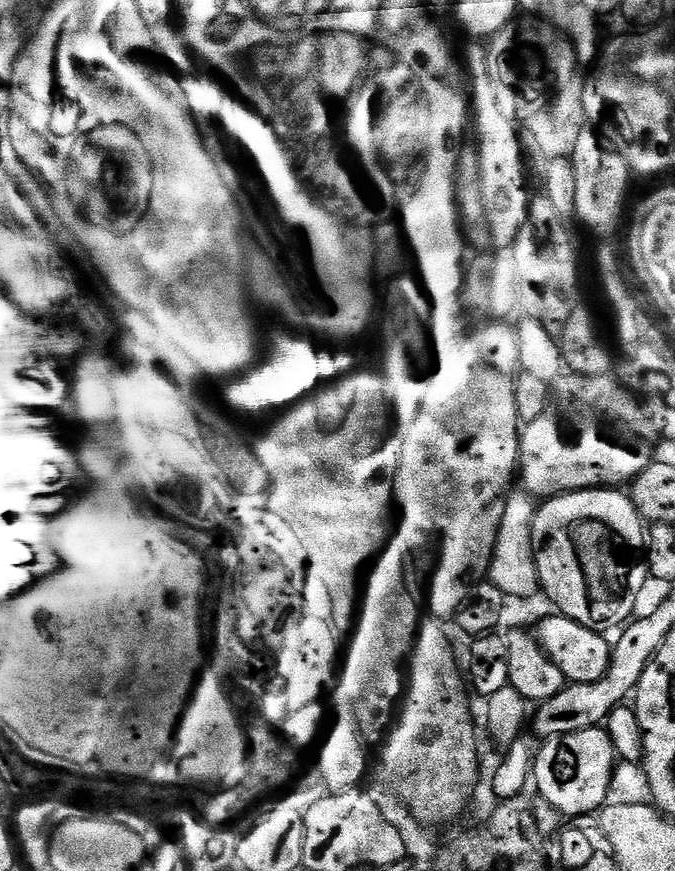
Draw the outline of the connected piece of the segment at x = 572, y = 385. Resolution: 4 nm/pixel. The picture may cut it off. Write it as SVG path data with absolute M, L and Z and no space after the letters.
M572 370L572 371L576 371L576 372L572 372L572 373L570 373L570 374L569 374L569 376L567 376L567 374L561 374L561 375L559 375L559 376L557 376L557 377L556 377L556 379L555 379L555 381L554 381L554 383L553 383L553 384L552 384L552 385L551 385L551 388L550 388L550 403L549 403L549 405L548 405L548 408L547 408L547 409L546 409L546 410L545 410L545 412L543 412L543 413L542 413L542 414L538 414L538 418L534 418L534 419L533 419L533 420L530 420L530 421L527 421L527 423L525 423L525 424L524 424L524 425L523 425L523 428L522 428L522 431L521 431L521 433L520 433L520 462L519 462L519 465L518 465L518 476L519 476L519 479L521 479L521 478L522 478L522 479L524 479L524 484L522 484L522 488L523 488L523 491L525 491L525 492L530 492L530 493L532 493L532 495L533 495L533 497L536 497L536 498L551 498L551 497L554 497L554 496L558 496L558 495L561 495L561 494L563 494L563 493L566 493L566 492L579 492L579 491L580 491L580 489L582 489L582 488L594 488L594 487L597 487L597 486L600 486L600 485L603 485L603 484L604 484L604 483L605 483L605 482L616 482L616 481L612 481L612 480L625 480L625 482L631 482L631 481L633 481L633 480L635 480L635 479L636 479L636 476L637 476L637 475L638 475L638 473L639 473L639 472L640 472L640 471L642 471L642 470L643 470L643 469L644 469L644 468L645 468L645 467L646 467L646 466L647 466L647 464L651 464L651 463L653 463L653 460L654 460L654 455L653 455L653 456L652 456L652 443L654 443L654 442L655 442L655 440L656 440L656 432L657 432L657 429L656 429L656 428L655 428L655 427L654 427L654 424L653 424L653 421L652 421L652 420L651 420L651 419L650 419L650 416L649 416L649 420L650 420L650 421L648 421L648 416L647 416L647 414L646 414L646 413L644 413L644 408L643 408L643 406L642 406L642 405L640 405L640 404L639 404L639 402L638 402L638 401L636 401L636 400L635 400L635 398L634 398L634 397L632 397L632 396L631 396L631 394L630 394L630 393L628 393L628 392L627 392L627 390L626 390L626 389L624 389L624 388L623 388L623 386L622 386L622 385L620 385L620 384L619 384L619 382L618 382L618 381L616 381L616 380L611 380L611 378L610 378L610 377L608 377L608 376L596 376L596 375L600 375L600 374L585 374L585 373L584 373L584 372L583 372L583 371L580 371L580 370Z

